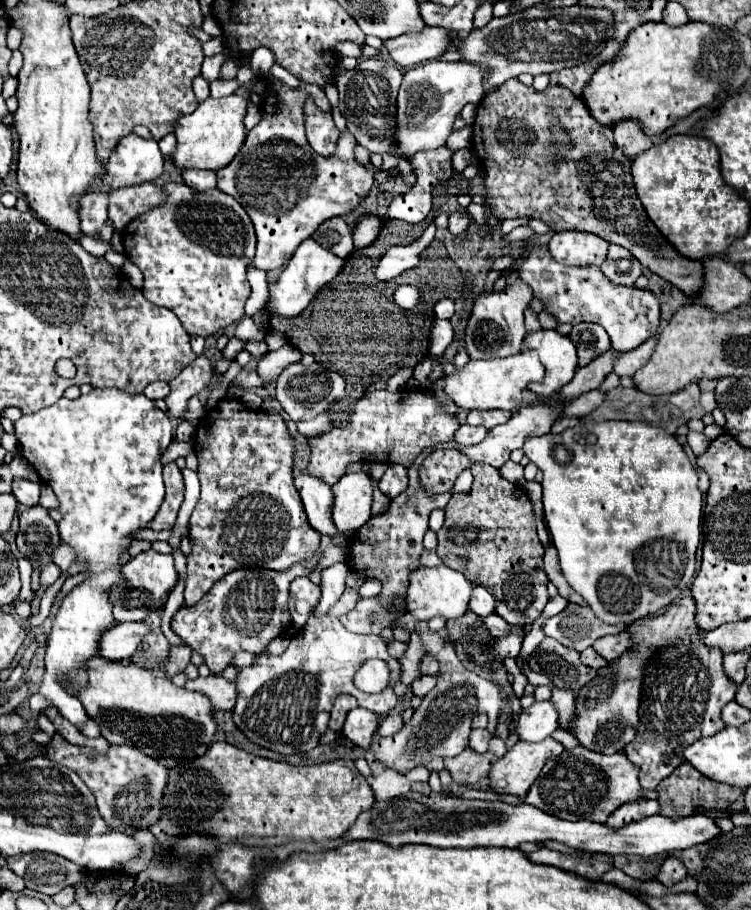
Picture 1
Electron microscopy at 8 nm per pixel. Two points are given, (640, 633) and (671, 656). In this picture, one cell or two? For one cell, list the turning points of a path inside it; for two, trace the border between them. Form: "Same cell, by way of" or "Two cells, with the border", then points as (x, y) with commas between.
Two cells, with the border (641, 702), (646, 671), (655, 654), (658, 654), (659, 650), (665, 649), (667, 646), (674, 646), (679, 642), (694, 644), (702, 639)

